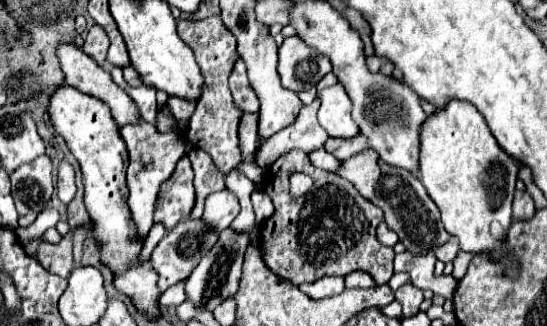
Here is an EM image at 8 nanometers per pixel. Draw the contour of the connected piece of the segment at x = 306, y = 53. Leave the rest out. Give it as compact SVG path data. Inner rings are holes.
M285 38L279 48L279 76L287 90L301 92L315 86L331 72L329 58L309 48L301 38Z

